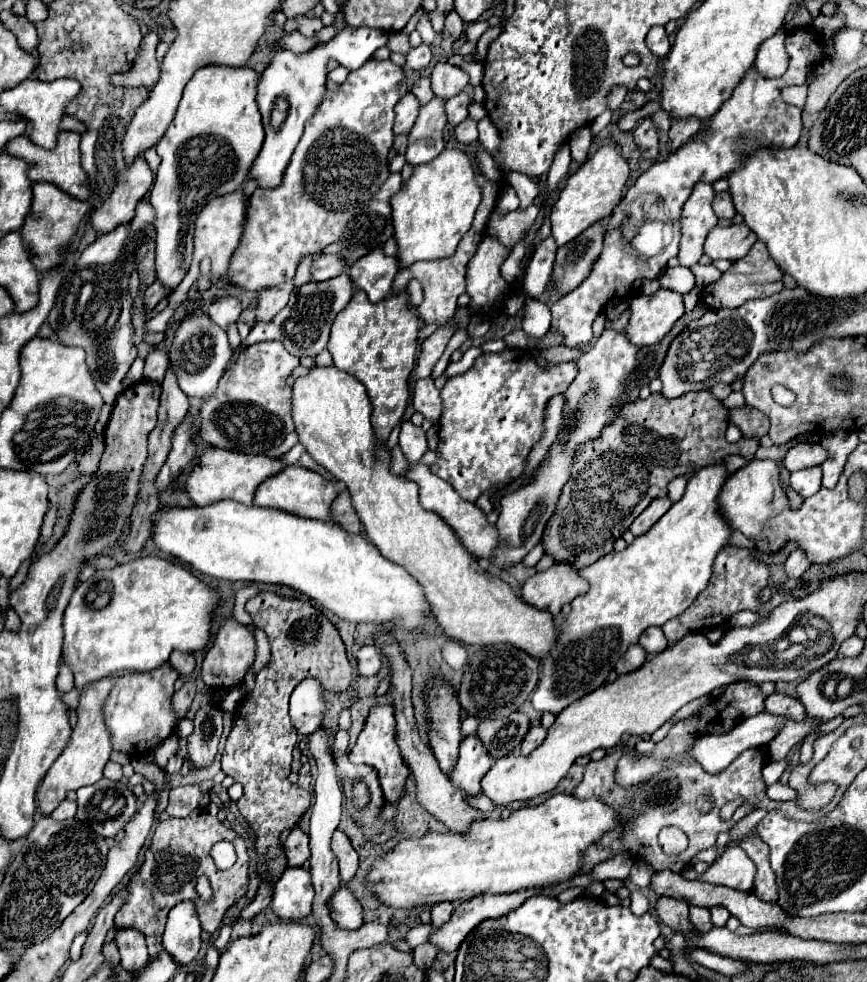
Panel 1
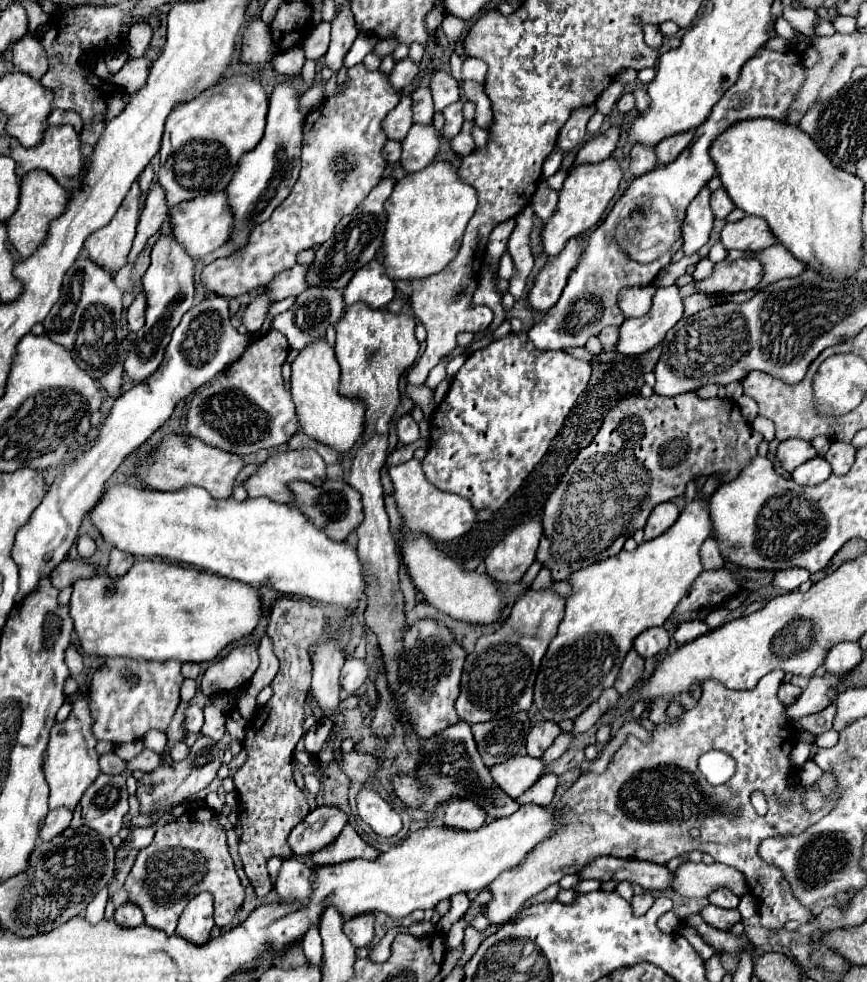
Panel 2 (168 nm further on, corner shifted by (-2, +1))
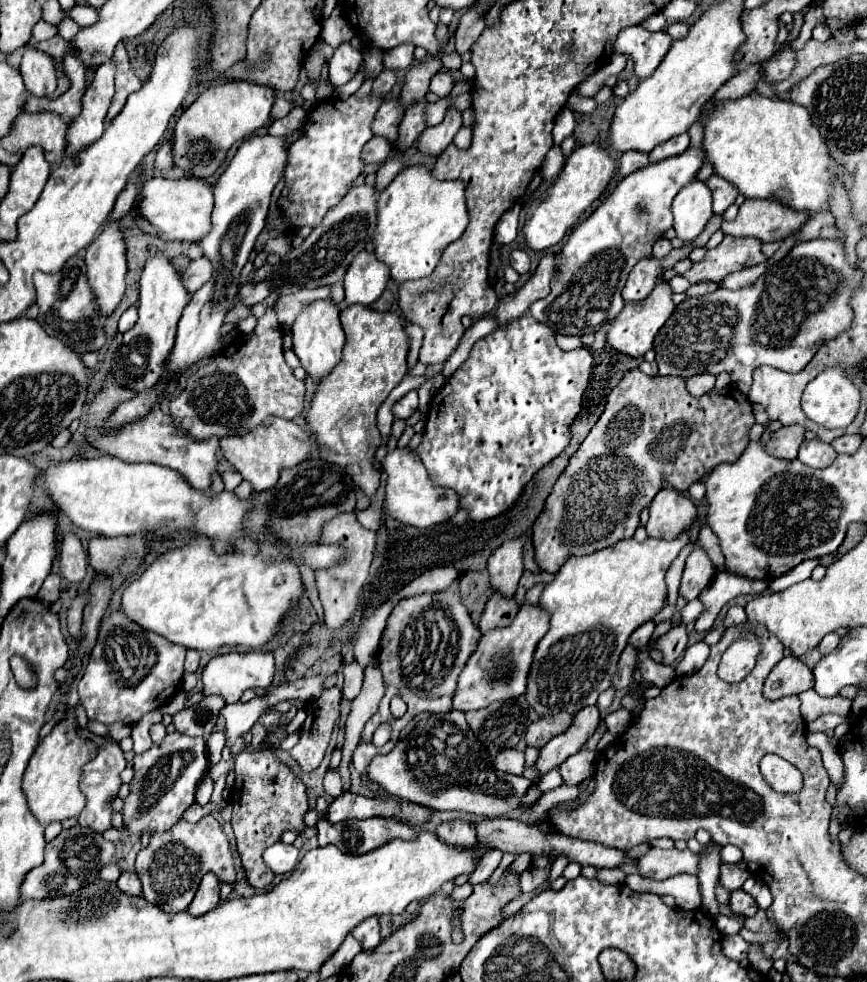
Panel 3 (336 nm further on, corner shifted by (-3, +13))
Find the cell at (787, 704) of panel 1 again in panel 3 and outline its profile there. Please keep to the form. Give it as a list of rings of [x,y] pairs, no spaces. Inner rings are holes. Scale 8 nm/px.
[[[784,657],[768,675],[764,683],[764,695],[768,699],[780,699],[782,695],[800,695],[814,685],[812,671],[796,657]]]

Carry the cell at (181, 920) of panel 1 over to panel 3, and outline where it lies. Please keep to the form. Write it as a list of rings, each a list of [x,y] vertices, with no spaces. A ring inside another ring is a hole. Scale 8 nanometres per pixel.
[[[206,873],[200,887],[198,887],[198,891],[196,891],[194,901],[188,907],[188,913],[196,915],[196,917],[206,915],[208,911],[218,907],[218,903],[220,903],[218,895],[220,895],[220,881],[216,879],[214,873]]]

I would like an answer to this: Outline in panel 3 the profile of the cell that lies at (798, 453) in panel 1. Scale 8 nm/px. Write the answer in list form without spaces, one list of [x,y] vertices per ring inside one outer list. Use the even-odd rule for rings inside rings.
[[[788,425],[780,427],[776,433],[772,433],[770,441],[764,445],[764,449],[780,459],[796,459],[800,445],[806,441],[806,427],[800,425]]]

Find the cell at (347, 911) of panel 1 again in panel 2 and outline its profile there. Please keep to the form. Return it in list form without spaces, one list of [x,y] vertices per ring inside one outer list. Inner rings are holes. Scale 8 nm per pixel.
[[[359,915],[357,919],[349,919],[343,923],[345,935],[351,939],[355,947],[371,947],[375,931],[373,931],[375,917],[373,915]]]

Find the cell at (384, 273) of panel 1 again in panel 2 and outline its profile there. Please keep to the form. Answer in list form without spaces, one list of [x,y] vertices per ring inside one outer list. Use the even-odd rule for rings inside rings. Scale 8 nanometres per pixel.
[[[371,261],[365,267],[361,267],[349,281],[349,285],[343,289],[345,305],[353,305],[357,301],[363,301],[371,309],[385,307],[395,295],[393,281],[385,275],[383,265],[379,261]]]

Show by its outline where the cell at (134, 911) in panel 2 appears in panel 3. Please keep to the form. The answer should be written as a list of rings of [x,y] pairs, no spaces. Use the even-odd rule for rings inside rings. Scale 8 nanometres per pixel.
[[[124,871],[124,873],[120,875],[120,879],[116,881],[116,885],[120,887],[120,891],[122,891],[124,895],[132,895],[132,897],[140,897],[140,895],[142,895],[142,885],[140,885],[140,879],[138,879],[136,873]]]

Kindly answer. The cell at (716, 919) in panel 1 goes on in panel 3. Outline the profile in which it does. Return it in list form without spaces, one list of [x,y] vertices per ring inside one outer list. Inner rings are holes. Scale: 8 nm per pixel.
[[[738,861],[738,863],[722,863],[720,865],[720,885],[732,893],[736,889],[742,889],[744,881],[748,879],[748,869],[744,865],[744,861]]]

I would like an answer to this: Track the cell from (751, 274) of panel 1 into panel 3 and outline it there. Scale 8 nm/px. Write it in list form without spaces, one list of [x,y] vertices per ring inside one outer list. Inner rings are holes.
[[[724,235],[722,243],[714,249],[710,249],[704,257],[704,261],[694,263],[690,271],[684,273],[684,277],[690,283],[702,283],[702,281],[722,281],[726,275],[736,273],[744,267],[752,267],[758,263],[764,263],[766,257],[760,251],[760,241],[754,237],[732,237]]]

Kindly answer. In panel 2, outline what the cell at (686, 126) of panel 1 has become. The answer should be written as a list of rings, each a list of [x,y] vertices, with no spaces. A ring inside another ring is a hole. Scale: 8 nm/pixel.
[[[687,131],[687,133],[679,133],[675,137],[669,137],[667,141],[663,139],[657,147],[655,147],[655,153],[657,153],[657,167],[663,167],[671,161],[675,161],[679,157],[679,153],[689,145],[689,141],[693,139],[693,133]]]

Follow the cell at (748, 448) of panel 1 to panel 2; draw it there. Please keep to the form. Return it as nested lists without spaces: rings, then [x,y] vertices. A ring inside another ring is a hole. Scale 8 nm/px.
[[[653,393],[651,397],[641,397],[641,395],[629,395],[625,397],[623,401],[619,401],[605,417],[599,433],[595,435],[595,439],[591,441],[589,447],[585,447],[577,457],[575,461],[569,465],[567,473],[563,475],[559,487],[551,493],[551,499],[547,499],[545,503],[545,509],[543,509],[543,539],[541,539],[541,545],[537,549],[537,561],[547,567],[551,571],[551,577],[553,581],[567,581],[571,573],[583,569],[583,567],[589,567],[593,563],[599,563],[599,561],[605,561],[607,557],[613,557],[617,555],[621,549],[623,549],[623,543],[633,537],[633,533],[637,529],[643,529],[645,523],[647,523],[647,517],[651,513],[651,509],[663,501],[671,501],[675,497],[681,497],[685,493],[685,487],[691,479],[697,479],[697,477],[711,477],[711,475],[721,475],[721,481],[733,481],[741,469],[749,463],[749,459],[753,459],[757,455],[757,447],[759,443],[763,441],[763,435],[753,431],[751,429],[751,423],[747,423],[741,415],[741,409],[735,401],[729,401],[729,399],[719,399],[719,397],[713,397],[713,399],[699,399],[695,393],[683,393],[683,395],[675,395],[675,397],[659,397],[657,393]]]

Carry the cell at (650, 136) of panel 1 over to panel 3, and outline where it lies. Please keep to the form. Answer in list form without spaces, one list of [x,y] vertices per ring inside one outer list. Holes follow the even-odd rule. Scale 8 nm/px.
[[[626,151],[622,155],[622,159],[620,159],[620,175],[626,177],[626,175],[630,175],[630,173],[634,173],[634,171],[646,167],[646,165],[650,165],[648,153],[642,153],[642,151],[638,151],[638,153],[636,151]]]

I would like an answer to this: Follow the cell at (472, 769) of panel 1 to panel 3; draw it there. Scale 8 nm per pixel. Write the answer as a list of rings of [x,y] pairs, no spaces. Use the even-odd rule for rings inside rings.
[[[466,819],[444,821],[436,827],[436,833],[442,841],[446,841],[450,845],[470,847],[476,843],[476,827],[472,821],[466,821]]]

